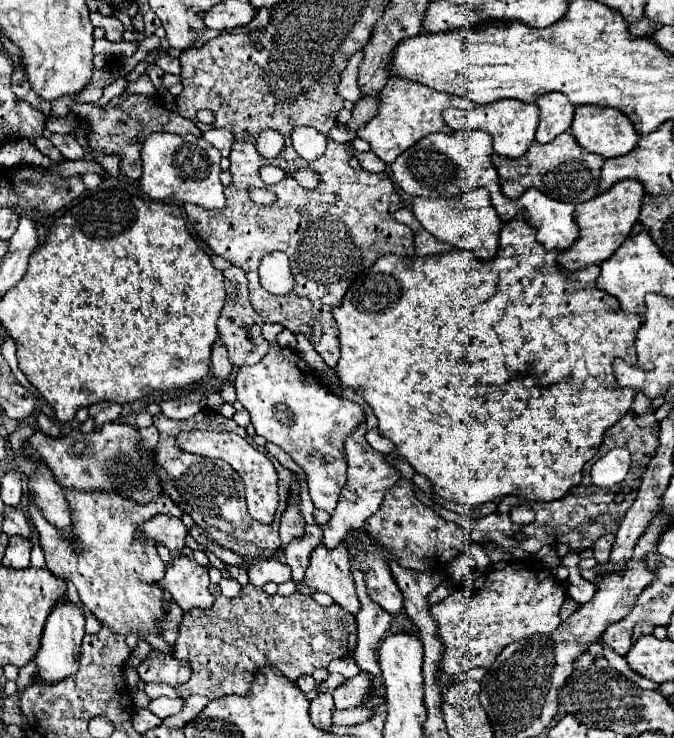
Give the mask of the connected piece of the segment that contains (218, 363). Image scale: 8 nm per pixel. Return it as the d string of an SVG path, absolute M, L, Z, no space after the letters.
M219 338L213 344L213 354L211 354L211 366L213 366L213 376L217 380L227 380L233 372L233 364L227 358L227 348L223 348L223 344L219 342Z

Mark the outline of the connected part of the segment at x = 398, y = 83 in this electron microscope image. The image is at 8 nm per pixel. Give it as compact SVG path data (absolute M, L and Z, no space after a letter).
M389 78L387 84L385 84L385 88L379 94L379 100L381 102L379 102L377 114L365 124L365 128L357 130L357 136L361 140L369 142L371 150L385 164L391 164L401 152L405 152L407 148L411 148L411 144L419 142L427 134L433 134L433 132L451 134L451 128L441 118L441 112L445 108L449 108L449 106L471 108L473 106L473 102L469 98L437 92L437 90L433 90L429 86L411 82L411 80L403 80L403 78Z

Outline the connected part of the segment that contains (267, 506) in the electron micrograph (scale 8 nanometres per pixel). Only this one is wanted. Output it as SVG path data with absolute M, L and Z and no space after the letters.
M191 430L191 432L181 432L177 436L177 446L183 452L189 454L199 454L205 458L221 458L225 460L243 480L245 484L245 500L247 500L247 510L249 514L263 522L263 524L271 524L279 498L277 498L277 472L271 464L271 460L255 450L247 440L243 440L241 436L237 436L235 432L207 432L207 430Z

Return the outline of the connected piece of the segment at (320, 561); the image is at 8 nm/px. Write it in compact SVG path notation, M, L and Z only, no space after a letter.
M321 544L311 554L311 564L305 572L305 584L313 590L329 594L343 610L357 614L361 604L349 566L349 554L343 544L339 544L331 552Z

